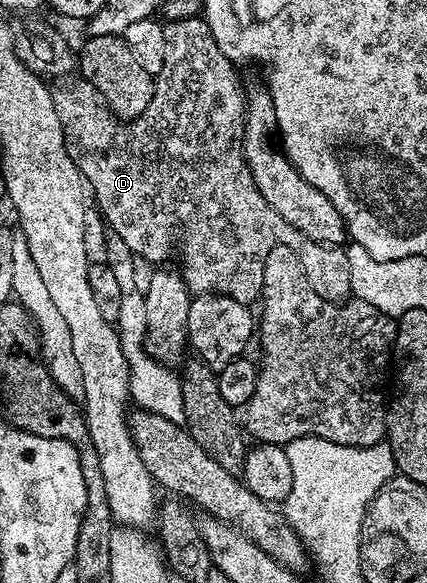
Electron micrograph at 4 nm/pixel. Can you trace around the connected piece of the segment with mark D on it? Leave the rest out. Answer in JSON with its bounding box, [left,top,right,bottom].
[53,16,352,304]

